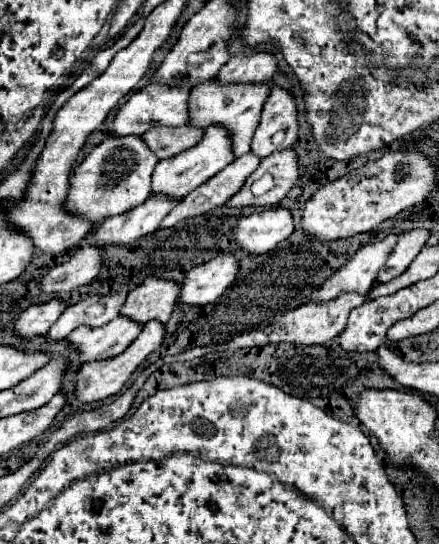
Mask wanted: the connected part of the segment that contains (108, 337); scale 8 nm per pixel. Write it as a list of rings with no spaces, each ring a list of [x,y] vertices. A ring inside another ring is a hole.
[[[119,315],[115,321],[109,321],[99,329],[87,329],[87,325],[81,325],[69,333],[67,341],[77,349],[81,363],[87,363],[123,353],[123,349],[135,341],[141,329],[143,325],[135,325],[135,321],[127,321],[127,317]]]

